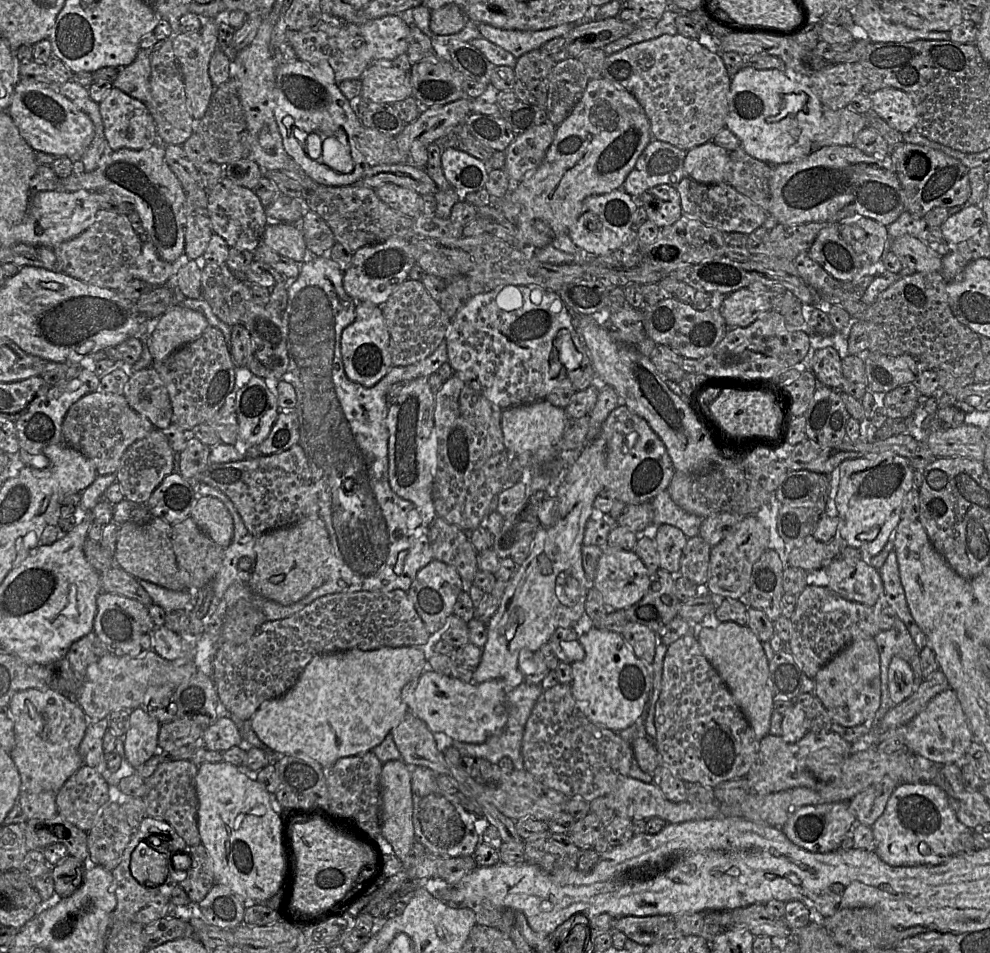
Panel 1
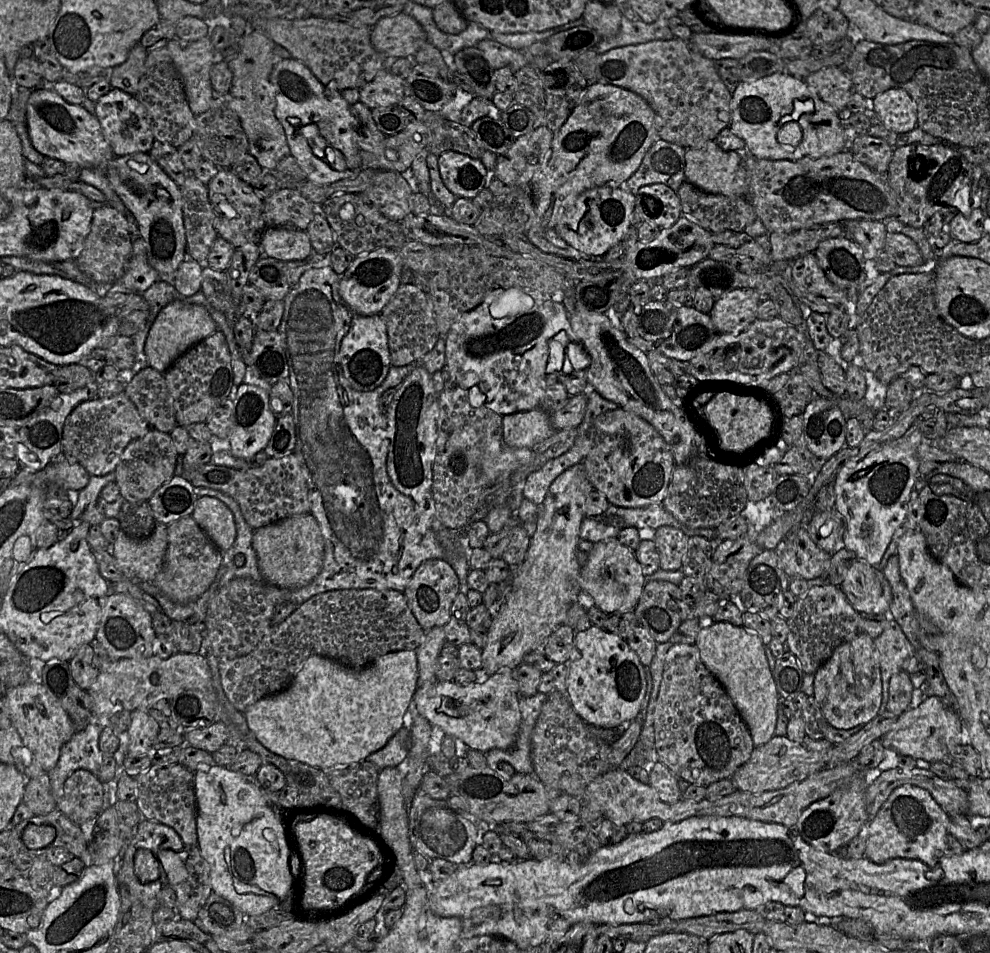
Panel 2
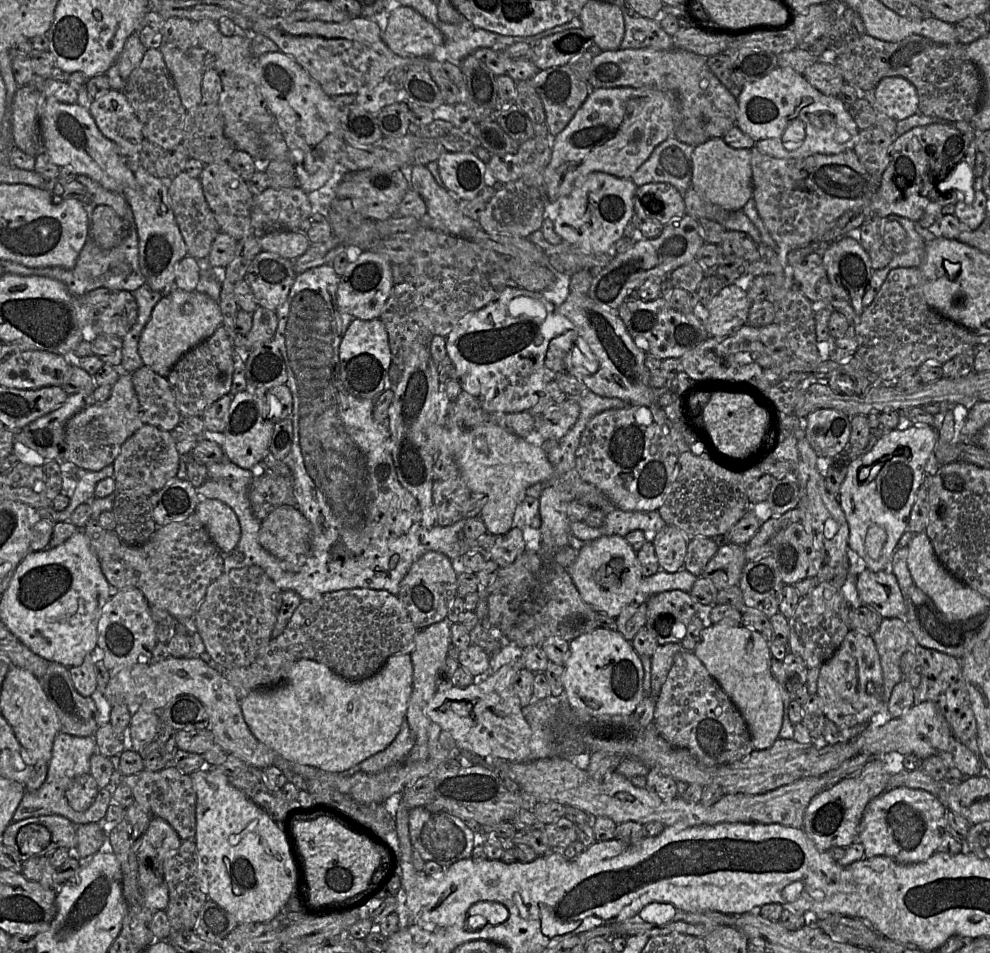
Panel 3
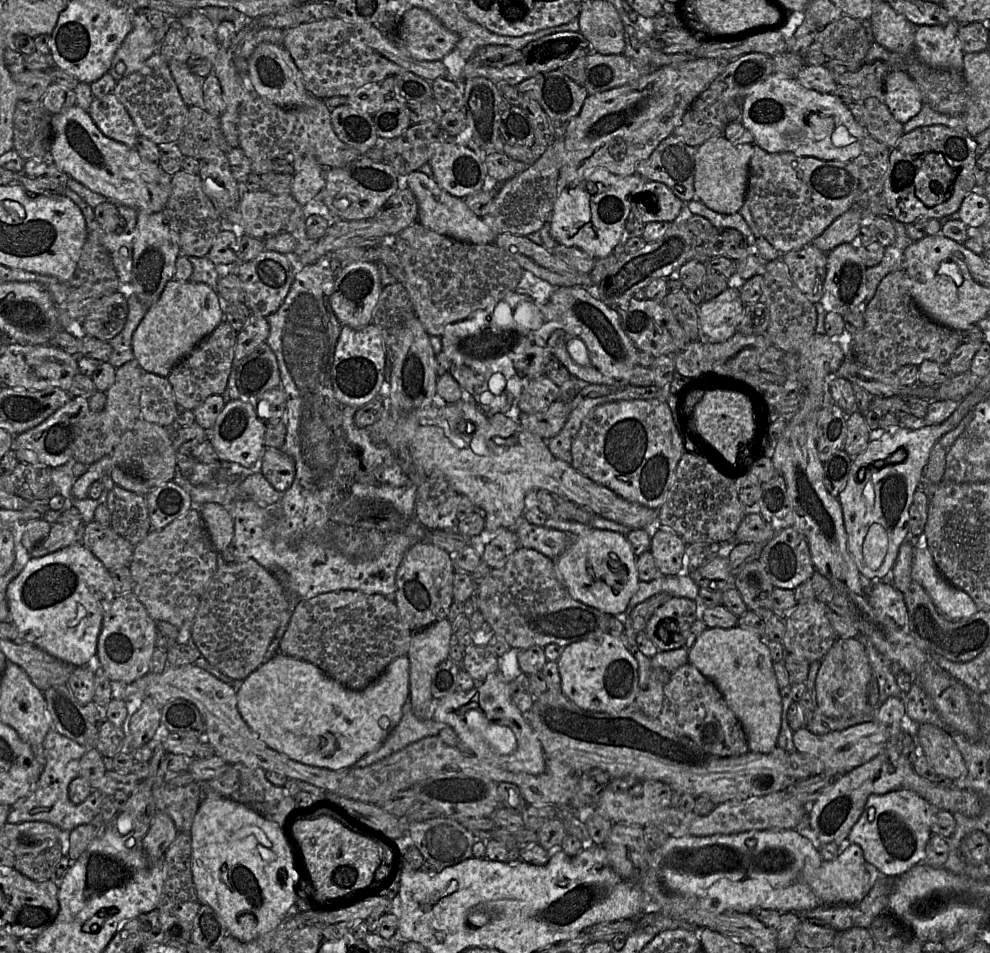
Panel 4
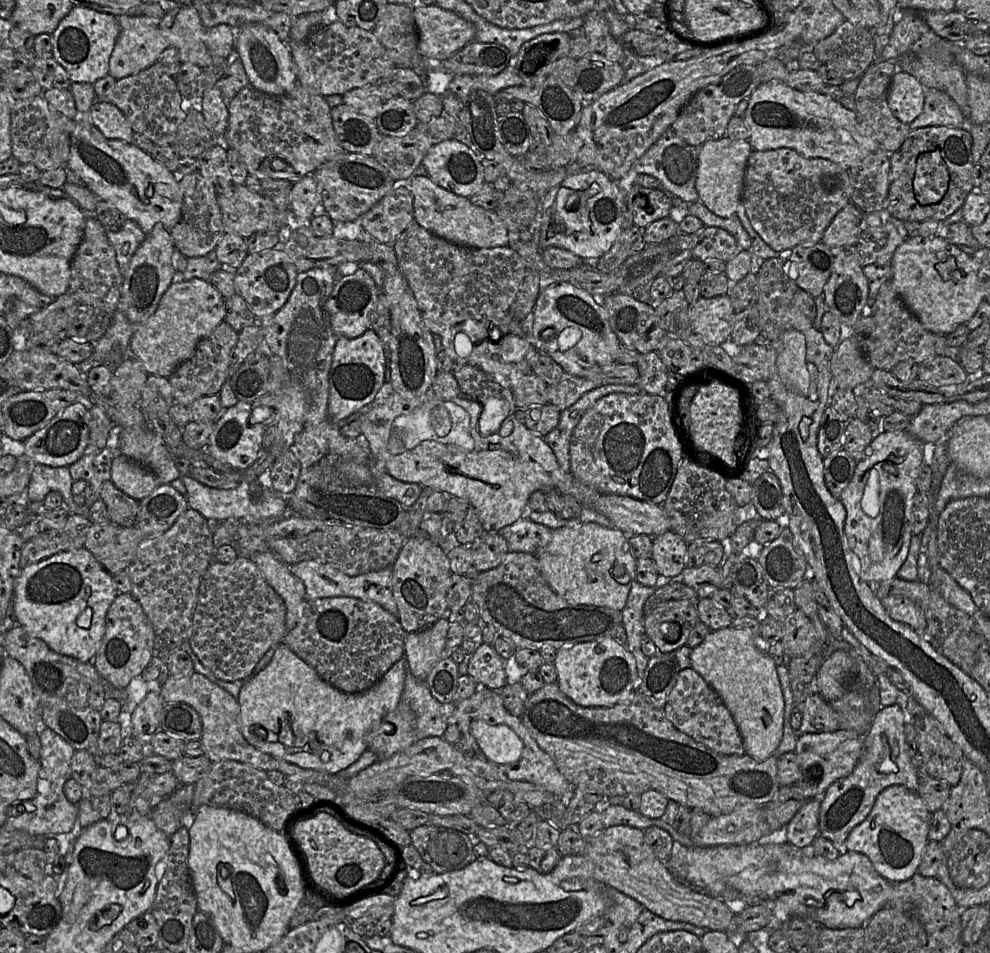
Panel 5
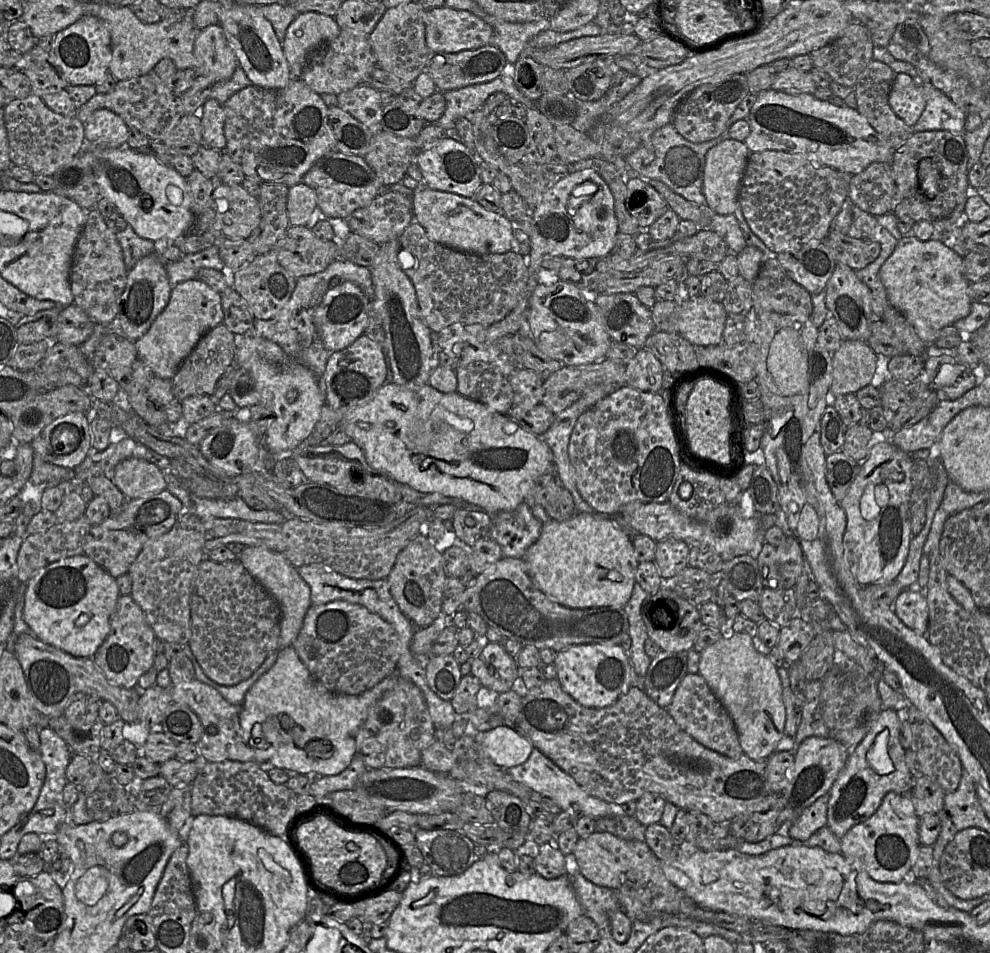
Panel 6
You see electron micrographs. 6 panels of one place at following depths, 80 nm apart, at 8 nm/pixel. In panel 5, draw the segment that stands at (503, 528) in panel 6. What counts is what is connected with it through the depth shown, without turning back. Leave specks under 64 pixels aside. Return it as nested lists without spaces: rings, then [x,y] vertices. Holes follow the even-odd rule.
[[[520,517],[498,533],[507,541],[509,552],[537,554],[550,542],[552,531],[551,528],[535,523],[529,518]]]

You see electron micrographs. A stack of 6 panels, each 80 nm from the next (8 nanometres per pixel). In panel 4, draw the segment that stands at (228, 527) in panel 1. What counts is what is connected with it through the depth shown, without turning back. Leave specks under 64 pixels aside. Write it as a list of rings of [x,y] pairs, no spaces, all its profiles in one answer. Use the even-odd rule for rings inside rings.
[[[217,503],[198,507],[215,549],[221,553],[232,545],[234,519],[229,510]]]

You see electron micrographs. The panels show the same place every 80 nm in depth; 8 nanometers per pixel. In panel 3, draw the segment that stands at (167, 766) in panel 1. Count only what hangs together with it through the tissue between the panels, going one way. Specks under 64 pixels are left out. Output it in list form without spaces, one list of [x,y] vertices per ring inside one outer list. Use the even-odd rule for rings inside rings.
[[[168,766],[158,771],[143,770],[136,774],[122,776],[120,784],[129,786],[135,801],[149,809],[153,817],[167,821],[182,840],[195,840],[197,794],[190,775],[181,772],[175,766]]]

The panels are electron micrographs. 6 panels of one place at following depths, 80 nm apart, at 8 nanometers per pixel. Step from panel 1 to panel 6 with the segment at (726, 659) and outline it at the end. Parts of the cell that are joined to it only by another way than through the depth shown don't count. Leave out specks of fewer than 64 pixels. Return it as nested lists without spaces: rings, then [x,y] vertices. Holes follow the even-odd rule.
[[[723,630],[723,638],[700,652],[699,671],[736,727],[746,756],[765,761],[782,739],[786,721],[781,681],[777,667],[759,652],[746,633]]]

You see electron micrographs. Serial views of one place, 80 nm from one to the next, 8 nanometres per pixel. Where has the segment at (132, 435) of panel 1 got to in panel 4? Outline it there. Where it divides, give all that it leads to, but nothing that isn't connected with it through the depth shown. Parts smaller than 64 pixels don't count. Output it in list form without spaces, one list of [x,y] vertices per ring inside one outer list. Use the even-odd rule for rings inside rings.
[[[136,360],[116,369],[115,381],[106,392],[106,406],[101,412],[89,413],[73,444],[73,459],[88,466],[113,452],[123,434],[141,418],[140,395],[143,370]]]

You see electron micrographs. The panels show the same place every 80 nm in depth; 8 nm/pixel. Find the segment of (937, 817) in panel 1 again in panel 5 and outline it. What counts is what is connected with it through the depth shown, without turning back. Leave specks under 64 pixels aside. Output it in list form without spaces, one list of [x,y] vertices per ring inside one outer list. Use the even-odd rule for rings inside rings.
[[[890,786],[876,798],[867,818],[854,827],[844,841],[848,851],[868,857],[874,869],[891,883],[906,881],[917,873],[927,846],[932,812],[916,792]]]

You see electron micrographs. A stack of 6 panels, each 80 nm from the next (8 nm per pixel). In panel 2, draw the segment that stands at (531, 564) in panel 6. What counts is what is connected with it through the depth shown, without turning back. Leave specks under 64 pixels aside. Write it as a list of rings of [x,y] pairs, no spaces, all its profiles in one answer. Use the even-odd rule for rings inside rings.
[[[609,538],[594,543],[586,564],[580,567],[579,583],[581,590],[593,599],[594,605],[613,614],[635,608],[645,585],[645,576],[635,551],[620,543],[617,538]]]

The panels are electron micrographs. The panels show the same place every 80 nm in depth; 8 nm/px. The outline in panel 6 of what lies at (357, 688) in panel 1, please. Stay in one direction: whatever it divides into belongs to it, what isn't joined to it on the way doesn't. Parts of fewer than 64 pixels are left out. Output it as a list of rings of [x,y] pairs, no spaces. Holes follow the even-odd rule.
[[[292,646],[279,649],[274,665],[251,686],[241,705],[240,725],[244,742],[261,766],[273,766],[312,777],[337,775],[349,766],[356,755],[356,736],[369,710],[394,687],[399,676],[395,671],[359,695],[338,694],[328,690],[310,674]]]

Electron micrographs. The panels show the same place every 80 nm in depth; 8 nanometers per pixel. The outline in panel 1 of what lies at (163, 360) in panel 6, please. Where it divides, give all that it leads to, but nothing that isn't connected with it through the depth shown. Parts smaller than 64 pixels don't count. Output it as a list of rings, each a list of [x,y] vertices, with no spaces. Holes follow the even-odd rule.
[[[173,305],[158,319],[148,337],[153,361],[168,358],[177,349],[198,338],[208,327],[205,316],[184,305]]]

